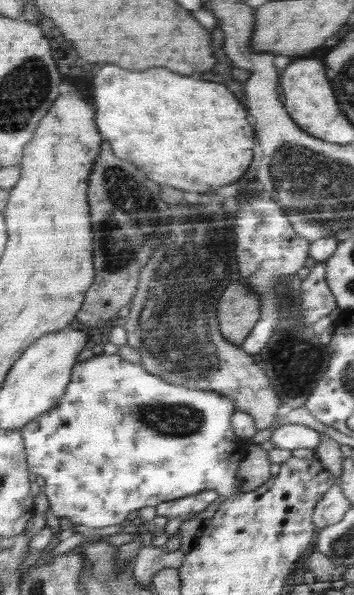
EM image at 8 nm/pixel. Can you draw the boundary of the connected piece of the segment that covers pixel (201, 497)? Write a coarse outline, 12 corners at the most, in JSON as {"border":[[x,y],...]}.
{"border":[[219,492],[198,494],[155,506],[162,517],[191,517],[203,511]]}

